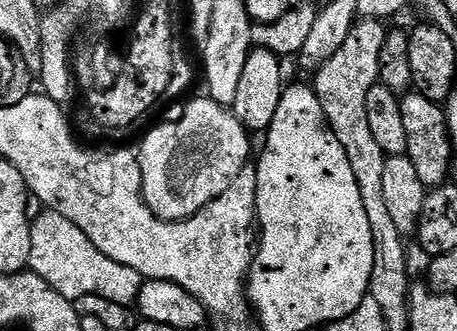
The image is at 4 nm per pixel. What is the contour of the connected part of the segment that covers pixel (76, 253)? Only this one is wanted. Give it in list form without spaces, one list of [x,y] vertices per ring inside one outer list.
[[[81,227],[78,231],[65,231],[61,239],[57,239],[57,231],[53,231],[53,247],[32,247],[30,268],[51,280],[61,294],[74,301],[95,294],[106,301],[112,301],[117,295],[130,295],[135,301],[145,282],[134,267],[125,266],[102,251]]]

